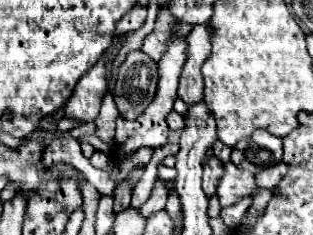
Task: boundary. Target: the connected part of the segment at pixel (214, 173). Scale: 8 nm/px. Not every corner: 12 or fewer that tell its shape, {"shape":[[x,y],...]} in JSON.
{"shape":[[218,157],[204,161],[202,187],[210,197],[224,175],[224,163]]}

